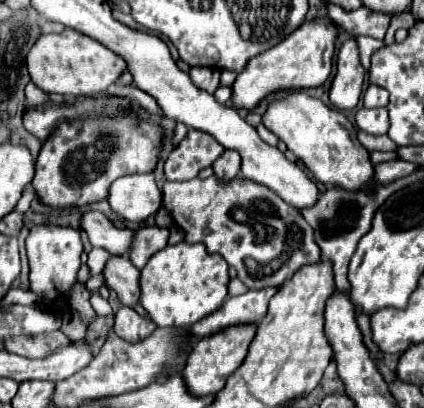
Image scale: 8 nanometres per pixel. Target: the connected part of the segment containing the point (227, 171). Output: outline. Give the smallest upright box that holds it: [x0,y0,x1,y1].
[212,148,240,180]

